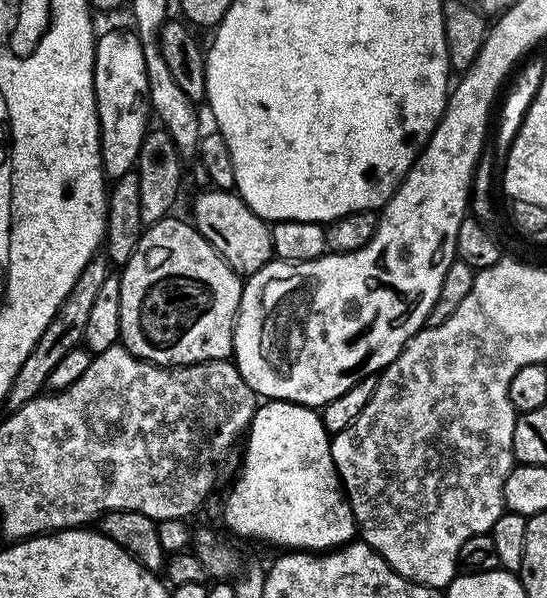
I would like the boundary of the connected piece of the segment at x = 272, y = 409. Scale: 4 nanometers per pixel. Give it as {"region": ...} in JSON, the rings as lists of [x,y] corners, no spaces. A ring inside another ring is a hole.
{"region":[[[285,399],[261,402],[248,426],[247,439],[244,464],[224,499],[224,523],[234,534],[284,547],[280,549],[299,549],[306,545],[309,553],[326,553],[326,543],[335,549],[357,538],[356,519],[344,494],[344,482],[334,465],[330,432],[325,429],[319,410],[288,403]]]}

